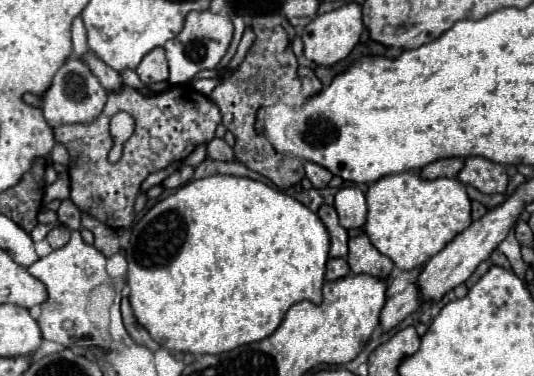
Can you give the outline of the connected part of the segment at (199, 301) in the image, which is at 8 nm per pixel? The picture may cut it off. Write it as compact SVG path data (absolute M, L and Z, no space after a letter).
M217 174L209 178L201 178L201 180L191 180L185 186L181 186L177 192L169 194L165 200L157 202L131 230L131 240L129 240L129 248L125 250L125 256L129 262L129 272L127 272L127 284L131 288L129 302L137 322L151 334L151 338L167 350L191 352L191 354L221 354L237 346L259 342L271 336L281 324L285 312L293 304L301 300L309 300L313 304L321 302L321 288L325 282L325 264L329 258L329 236L327 236L327 228L323 226L323 222L319 220L315 212L311 212L307 206L303 206L295 198L283 194L281 190L251 178Z

